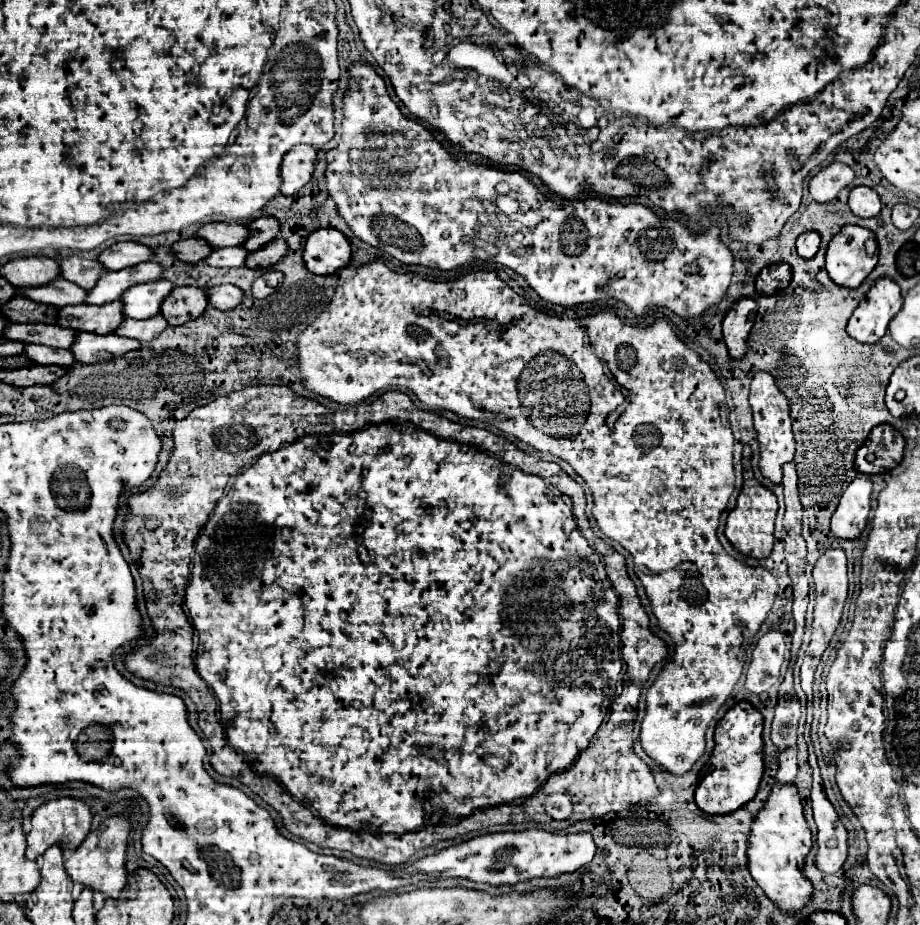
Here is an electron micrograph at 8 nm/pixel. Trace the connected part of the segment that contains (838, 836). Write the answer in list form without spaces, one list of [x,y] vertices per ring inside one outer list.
[[[812,743],[808,745],[808,753],[810,753],[810,767],[814,771],[810,799],[812,799],[812,809],[814,809],[814,821],[818,825],[816,867],[824,873],[836,873],[842,869],[842,865],[848,857],[848,841],[846,841],[848,833],[846,833],[838,813],[834,811],[832,803],[826,799]]]

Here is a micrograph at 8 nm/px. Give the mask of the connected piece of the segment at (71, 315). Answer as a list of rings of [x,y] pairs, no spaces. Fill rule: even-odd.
[[[120,301],[104,303],[104,305],[68,305],[58,311],[56,323],[60,327],[68,327],[74,331],[88,331],[96,335],[108,335],[112,333],[120,323],[124,321],[124,315],[120,313]]]

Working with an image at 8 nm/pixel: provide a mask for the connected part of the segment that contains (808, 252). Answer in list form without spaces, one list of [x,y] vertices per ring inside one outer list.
[[[808,231],[808,233],[802,233],[796,241],[796,247],[798,247],[798,255],[804,257],[804,259],[810,259],[816,255],[818,247],[820,247],[820,235],[816,231]]]

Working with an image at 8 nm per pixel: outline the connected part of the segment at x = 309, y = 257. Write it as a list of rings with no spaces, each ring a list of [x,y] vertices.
[[[316,229],[308,235],[302,257],[310,273],[330,275],[348,265],[350,243],[336,229]]]

